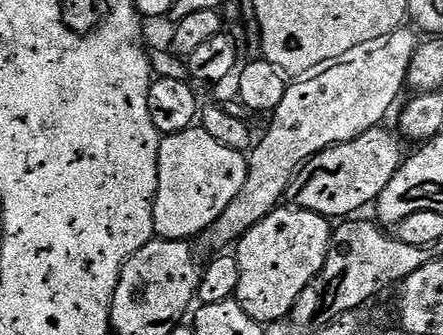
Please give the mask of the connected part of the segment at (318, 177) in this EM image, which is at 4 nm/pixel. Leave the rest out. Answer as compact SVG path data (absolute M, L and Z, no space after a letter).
M376 128L360 134L352 142L330 146L321 153L314 154L295 174L295 179L287 187L286 197L292 198L301 210L311 210L328 220L343 220L355 216L362 206L376 201L379 193L387 187L389 180L399 170L405 153L399 147L398 133L390 134L384 128Z

